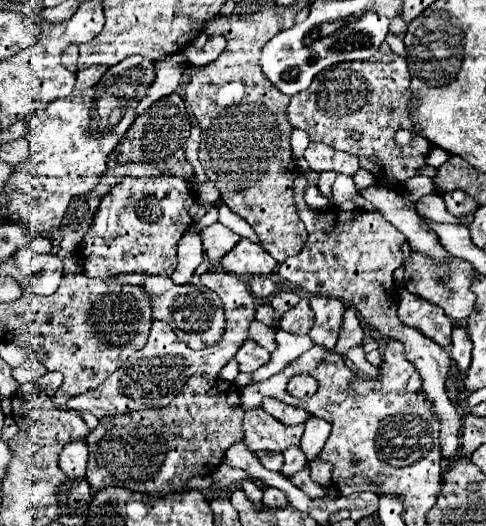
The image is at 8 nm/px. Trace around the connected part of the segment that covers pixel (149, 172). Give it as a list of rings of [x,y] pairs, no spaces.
[[[119,164],[113,170],[107,170],[99,182],[99,186],[95,186],[91,192],[87,192],[83,198],[77,196],[75,200],[71,200],[67,216],[61,222],[61,232],[63,232],[63,240],[61,240],[61,248],[63,250],[77,250],[79,240],[83,240],[85,232],[91,226],[93,214],[97,212],[99,200],[115,186],[119,184],[119,180],[123,176],[133,176],[133,178],[143,178],[143,176],[165,176],[163,172],[155,170],[155,168],[147,168],[145,164]]]

